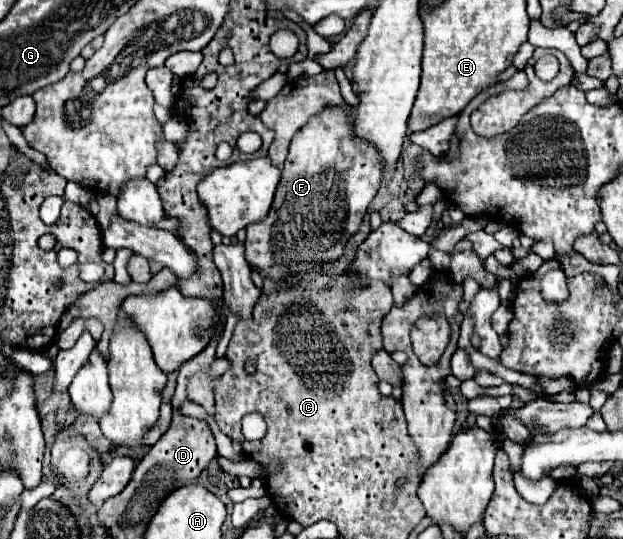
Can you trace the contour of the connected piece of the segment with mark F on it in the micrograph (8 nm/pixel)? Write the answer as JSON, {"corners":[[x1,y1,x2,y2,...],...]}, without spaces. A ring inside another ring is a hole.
{"corners":[[342,108,322,110,322,114,310,118,308,126,304,126,304,130,292,138,268,216,246,228,246,260,272,280,284,280,288,274,306,272,314,266,334,262,342,254,348,238,358,232,368,204,380,188,380,182,380,154,376,154,376,146,368,146,368,142,356,142,356,138,352,138,352,116]]}

